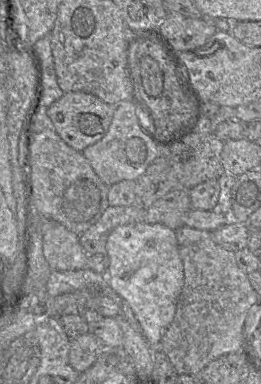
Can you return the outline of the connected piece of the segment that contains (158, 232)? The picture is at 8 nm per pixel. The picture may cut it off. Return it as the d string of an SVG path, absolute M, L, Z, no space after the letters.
M159 223L121 225L109 234L106 253L109 259L108 284L131 308L140 324L140 332L150 346L158 347L164 331L173 321L184 285L183 263L175 230Z

